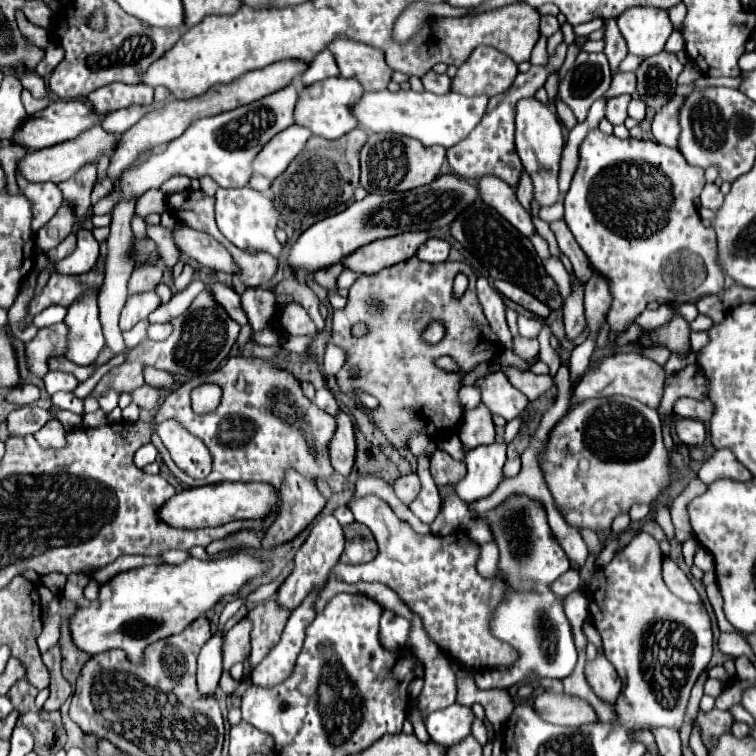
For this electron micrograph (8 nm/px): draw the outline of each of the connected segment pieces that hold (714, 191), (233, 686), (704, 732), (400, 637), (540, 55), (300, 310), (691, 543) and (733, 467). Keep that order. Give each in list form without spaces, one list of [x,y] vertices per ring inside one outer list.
[[[714,183],[712,185],[706,185],[702,189],[702,195],[700,195],[702,207],[708,207],[710,211],[718,211],[720,205],[722,205],[722,201],[724,201],[724,195],[720,193],[720,189]]]
[[[223,670],[219,686],[225,694],[229,695],[234,693],[235,690],[239,687],[240,683],[241,682],[234,681],[231,678],[229,671]]]
[[[712,709],[708,713],[698,711],[698,717],[694,721],[694,725],[700,727],[700,737],[706,749],[710,749],[710,745],[716,743],[716,739],[724,733],[730,733],[730,727],[734,723],[734,717],[730,711],[720,711],[720,709]]]
[[[384,611],[382,619],[380,619],[380,643],[384,649],[388,651],[400,651],[400,647],[404,647],[406,637],[410,633],[410,623],[404,617],[398,617],[394,611]]]
[[[540,37],[538,43],[534,45],[534,51],[532,51],[532,57],[530,57],[530,63],[532,65],[546,65],[548,61],[548,51],[546,51],[546,37]]]
[[[286,303],[278,309],[274,323],[276,329],[280,329],[282,333],[290,333],[290,335],[308,335],[308,337],[316,337],[316,325],[310,319],[310,315],[306,313],[306,309],[300,303]]]
[[[686,539],[684,543],[682,543],[682,555],[684,555],[684,561],[686,561],[686,565],[690,567],[692,565],[692,557],[694,557],[694,553],[696,553],[696,549],[698,549],[700,545],[698,545],[698,541],[696,539]]]
[[[718,449],[714,451],[698,471],[698,477],[710,485],[716,479],[732,479],[732,481],[748,481],[752,479],[750,471],[734,457],[730,449]]]

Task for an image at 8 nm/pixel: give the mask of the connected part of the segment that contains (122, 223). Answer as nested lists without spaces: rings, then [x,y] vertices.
[[[126,201],[120,203],[114,213],[112,213],[112,225],[110,225],[110,235],[108,235],[108,255],[106,255],[106,279],[104,279],[104,287],[98,295],[98,307],[100,307],[100,323],[102,323],[102,331],[104,331],[104,339],[108,343],[108,347],[114,353],[122,353],[124,351],[124,341],[122,341],[122,331],[118,327],[118,317],[120,311],[126,303],[126,285],[128,279],[132,275],[134,263],[130,261],[130,253],[132,253],[132,229],[130,229],[130,219],[134,215],[134,203]]]

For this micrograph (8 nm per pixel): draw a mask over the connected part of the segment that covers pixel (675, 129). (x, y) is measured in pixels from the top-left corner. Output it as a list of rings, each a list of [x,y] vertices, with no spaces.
[[[674,95],[666,105],[662,105],[662,109],[652,119],[654,139],[666,147],[674,147],[674,149],[678,147],[678,135],[680,135],[678,115],[680,115],[682,103],[684,103],[684,97]]]

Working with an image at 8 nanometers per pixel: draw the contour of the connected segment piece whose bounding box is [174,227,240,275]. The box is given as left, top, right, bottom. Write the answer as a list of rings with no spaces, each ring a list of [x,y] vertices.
[[[190,227],[176,229],[174,241],[188,259],[198,261],[204,267],[224,271],[224,273],[236,273],[236,275],[240,273],[238,265],[232,261],[232,255],[216,239],[212,239],[202,231]]]

